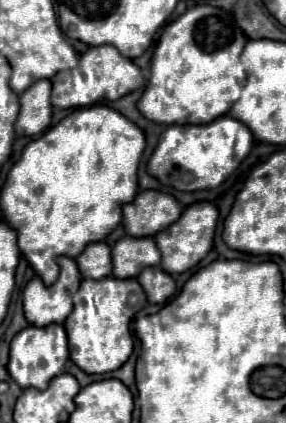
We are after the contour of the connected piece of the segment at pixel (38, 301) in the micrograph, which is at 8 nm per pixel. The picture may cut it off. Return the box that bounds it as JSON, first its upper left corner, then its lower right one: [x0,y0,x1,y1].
[24,257,80,327]

